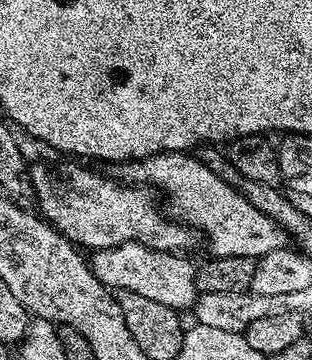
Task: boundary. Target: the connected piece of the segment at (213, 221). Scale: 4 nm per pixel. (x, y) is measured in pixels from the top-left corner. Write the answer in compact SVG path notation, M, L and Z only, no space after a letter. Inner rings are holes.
M161 151L146 159L134 159L116 168L115 175L126 185L144 185L154 192L165 194L164 202L173 203L172 214L180 222L205 234L209 247L215 254L226 259L252 259L286 246L285 231L267 213L259 213L251 201L231 186L220 175L216 175L193 153L184 151Z

